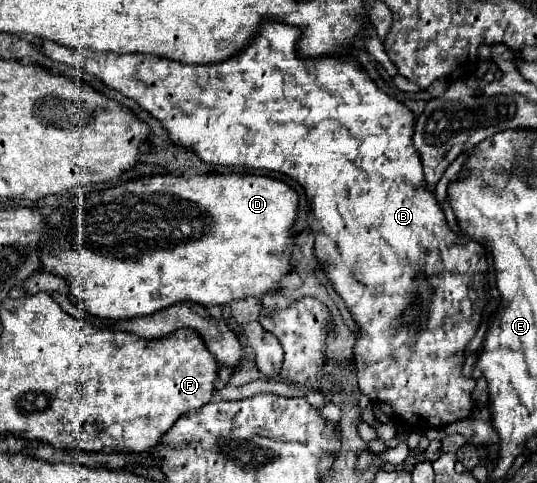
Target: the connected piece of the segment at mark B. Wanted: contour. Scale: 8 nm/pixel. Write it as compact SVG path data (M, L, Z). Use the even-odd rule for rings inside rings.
M266 22L260 28L260 34L252 40L252 44L242 50L240 54L236 54L230 60L218 62L218 64L210 64L210 66L192 66L192 64L180 64L168 58L160 58L154 54L114 54L114 52L92 52L92 50L76 50L76 48L66 48L60 44L54 44L50 40L36 40L34 44L38 46L40 52L44 52L46 56L50 56L56 62L62 64L70 64L74 68L82 68L94 76L98 76L108 88L118 90L120 94L124 94L126 98L132 98L134 102L138 102L138 106L146 112L150 112L156 120L162 122L164 130L168 132L168 138L172 140L172 144L192 150L198 154L200 160L208 162L208 164L220 164L220 166L248 166L248 168L270 168L274 172L286 174L290 178L294 178L306 192L306 198L310 202L310 218L308 218L308 226L314 234L314 256L316 260L322 264L322 270L326 272L328 280L332 282L334 290L342 296L346 308L350 310L354 322L358 324L358 340L354 344L354 364L356 364L356 376L358 376L358 388L362 394L366 394L370 398L370 402L386 402L392 406L392 420L402 422L402 424L418 424L418 426L428 426L428 428L446 428L448 424L460 422L464 420L470 412L472 412L472 392L476 386L476 380L472 376L464 376L462 374L462 356L472 340L472 336L478 330L480 324L480 316L482 310L488 302L488 294L484 294L482 284L486 284L486 272L488 272L488 262L486 262L486 254L482 246L474 246L474 240L464 240L464 236L452 234L450 236L450 227L446 217L443 214L441 206L436 202L434 192L428 190L426 178L424 178L424 170L422 170L422 160L420 154L416 152L414 144L412 144L412 136L414 136L414 114L406 108L406 105L388 94L380 96L380 104L376 104L376 84L368 78L368 74L358 68L358 64L350 58L320 58L320 60L302 60L296 56L296 40L300 38L300 28L296 26L288 26L282 22ZM418 276L424 276L428 280L430 286L430 302L428 302L428 320L424 324L424 328L420 326L420 310L422 310L422 296L420 296L420 284L418 284ZM462 300L472 302L474 306L474 314L470 320L464 320L462 312L460 312L460 302ZM416 308L418 314L414 318L412 324L404 322L404 314Z

